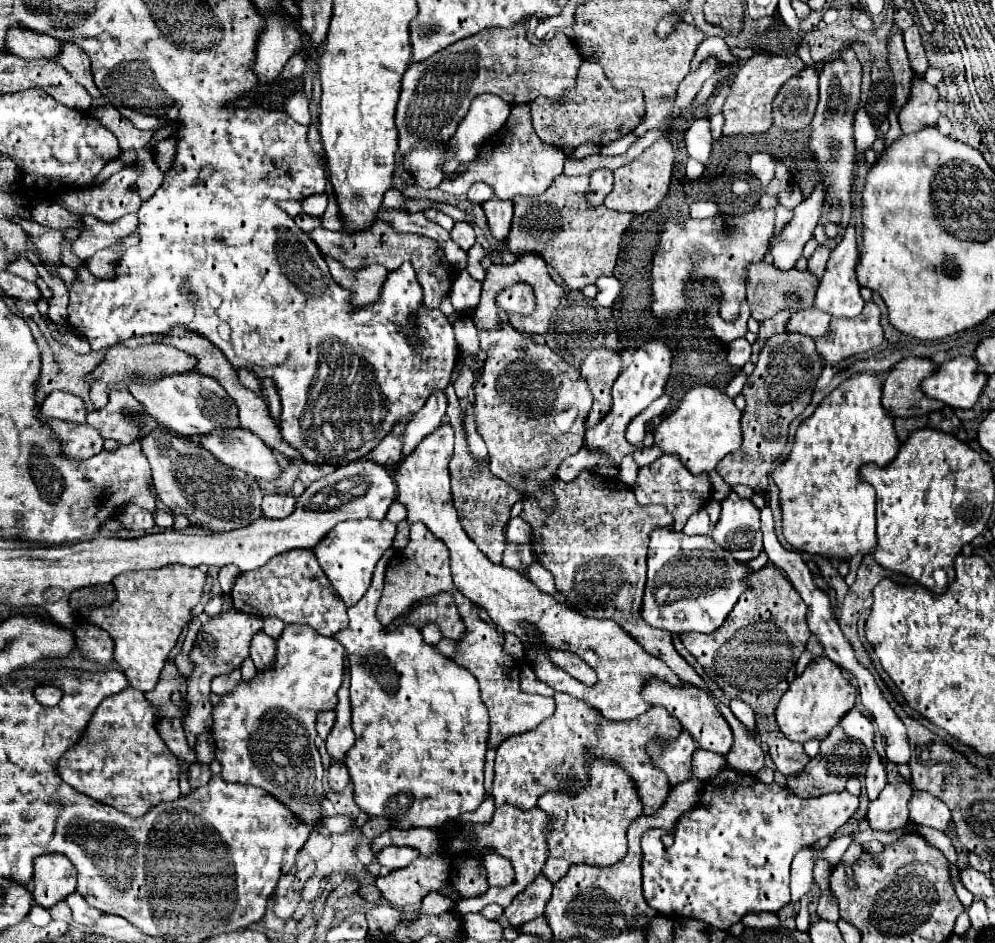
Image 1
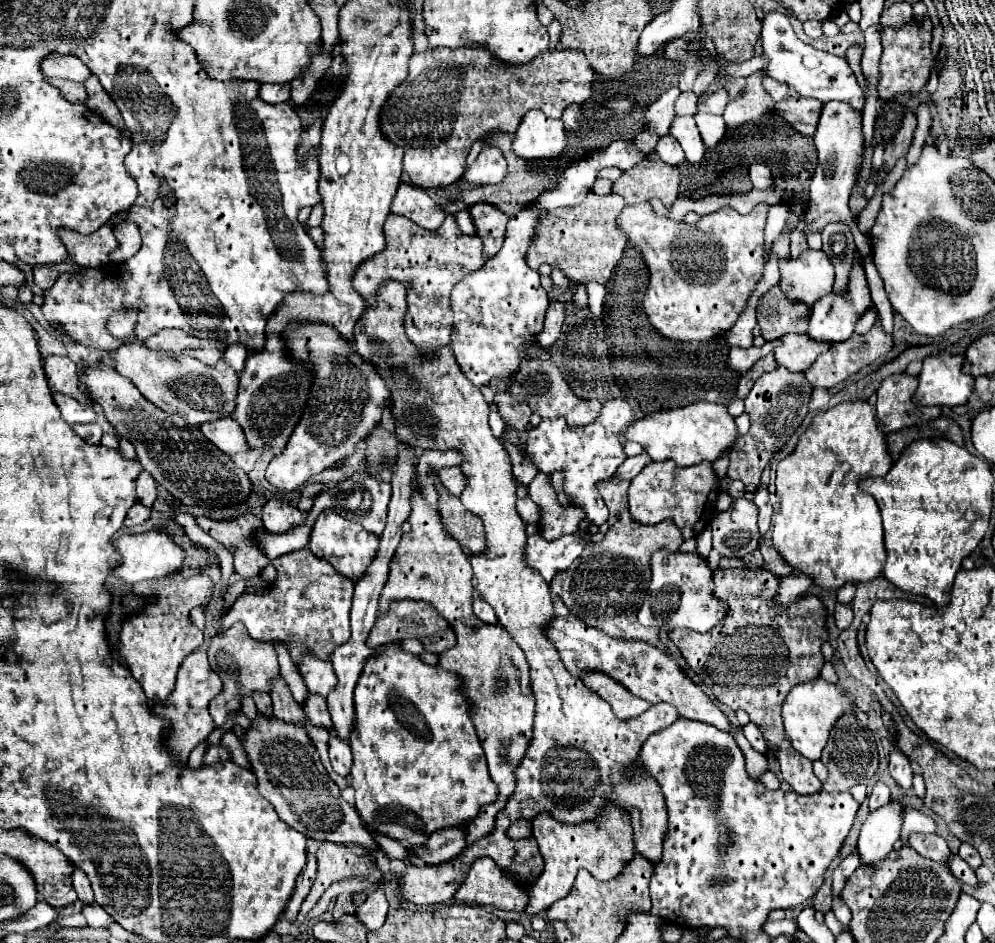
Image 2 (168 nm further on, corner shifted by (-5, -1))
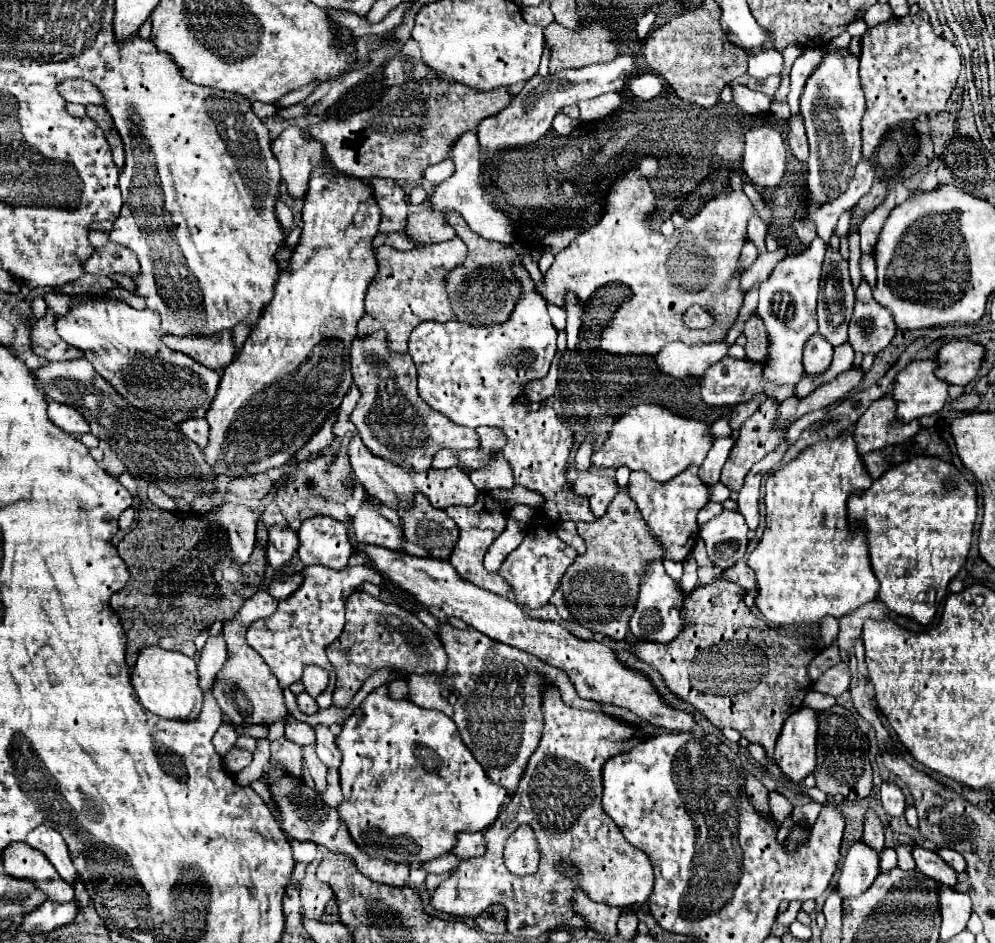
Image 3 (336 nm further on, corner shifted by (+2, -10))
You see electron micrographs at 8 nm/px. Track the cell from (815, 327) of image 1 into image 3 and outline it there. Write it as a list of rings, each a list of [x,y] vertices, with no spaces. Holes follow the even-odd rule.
[[[725,356],[719,364],[711,366],[703,378],[701,378],[701,396],[709,406],[735,406],[739,402],[749,400],[753,394],[761,392],[765,388],[767,396],[773,396],[777,400],[785,400],[787,396],[795,394],[795,386],[775,386],[773,382],[763,382],[763,372],[765,372],[765,362],[753,362],[753,360],[739,360]]]

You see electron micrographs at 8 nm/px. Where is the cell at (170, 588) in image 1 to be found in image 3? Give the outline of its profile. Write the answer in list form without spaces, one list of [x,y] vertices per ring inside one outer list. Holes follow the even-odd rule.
[[[145,646],[139,650],[137,666],[131,674],[131,686],[139,702],[153,714],[171,720],[195,720],[203,706],[203,694],[197,688],[197,664],[193,658],[163,650],[159,646]]]

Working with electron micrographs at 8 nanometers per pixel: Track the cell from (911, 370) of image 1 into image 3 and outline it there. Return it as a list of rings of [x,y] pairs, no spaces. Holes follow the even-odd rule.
[[[883,396],[875,400],[865,414],[857,420],[853,430],[859,454],[867,454],[871,450],[879,450],[885,446],[901,444],[907,438],[915,436],[921,430],[919,420],[901,422],[895,414],[895,400],[893,396]]]

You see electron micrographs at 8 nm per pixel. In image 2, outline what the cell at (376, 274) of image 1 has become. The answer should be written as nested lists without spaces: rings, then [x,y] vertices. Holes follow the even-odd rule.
[[[398,281],[384,283],[378,291],[376,305],[368,307],[356,323],[354,347],[362,359],[380,367],[380,375],[384,375],[392,387],[390,413],[396,421],[394,435],[400,443],[412,443],[412,447],[422,451],[458,447],[466,453],[466,461],[460,469],[466,473],[468,485],[460,501],[468,511],[482,519],[488,543],[482,553],[470,555],[468,559],[474,569],[480,597],[492,605],[500,625],[528,659],[532,691],[536,697],[536,719],[534,739],[516,769],[516,791],[510,795],[506,807],[496,815],[496,825],[490,835],[472,843],[464,855],[452,861],[438,865],[408,865],[400,883],[402,893],[406,901],[416,905],[452,901],[456,887],[460,887],[464,875],[468,875],[468,867],[472,867],[472,863],[480,857],[494,859],[500,871],[520,875],[518,885],[528,891],[528,887],[540,877],[544,859],[538,845],[518,845],[518,841],[508,839],[506,829],[520,819],[532,821],[540,813],[550,813],[554,819],[564,823],[596,819],[604,809],[604,803],[616,803],[616,807],[624,807],[624,811],[628,811],[634,833],[634,855],[642,855],[652,865],[658,865],[662,858],[668,817],[662,791],[646,773],[626,779],[624,767],[636,763],[642,743],[652,733],[672,725],[680,715],[676,707],[658,703],[636,719],[622,721],[612,713],[604,699],[592,693],[580,679],[566,671],[564,663],[560,663],[560,655],[556,655],[556,649],[544,637],[544,627],[554,617],[550,587],[524,563],[526,525],[516,511],[516,481],[512,477],[508,451],[492,435],[488,425],[488,403],[480,389],[462,375],[448,345],[442,347],[440,355],[430,361],[420,357],[416,345],[412,345],[404,335],[404,315],[406,289],[400,287]],[[392,371],[404,371],[410,379],[416,379],[418,389],[396,387]]]

